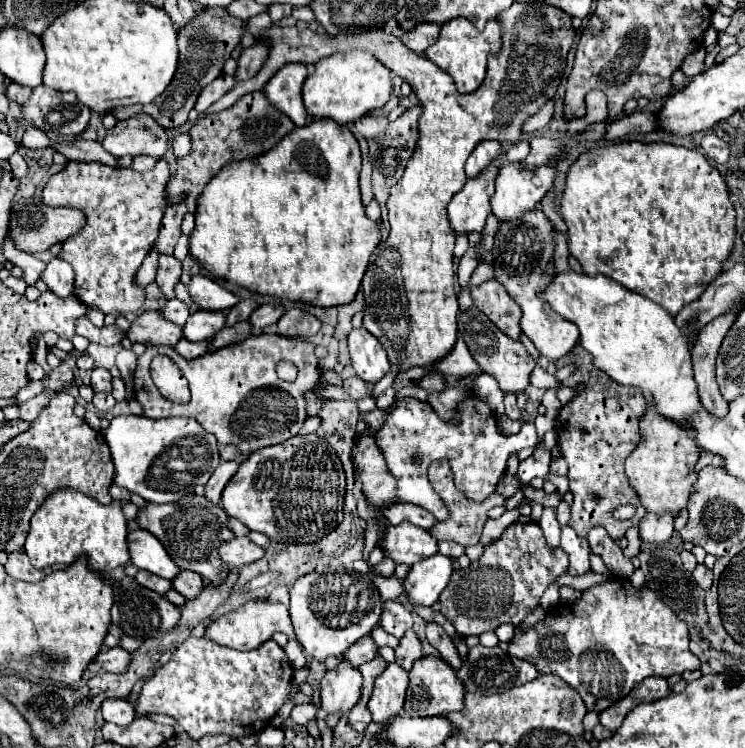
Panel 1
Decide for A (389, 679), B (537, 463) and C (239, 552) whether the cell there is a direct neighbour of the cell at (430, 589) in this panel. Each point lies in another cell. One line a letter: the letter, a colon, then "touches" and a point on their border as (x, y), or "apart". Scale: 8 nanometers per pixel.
A: apart
B: apart
C: apart

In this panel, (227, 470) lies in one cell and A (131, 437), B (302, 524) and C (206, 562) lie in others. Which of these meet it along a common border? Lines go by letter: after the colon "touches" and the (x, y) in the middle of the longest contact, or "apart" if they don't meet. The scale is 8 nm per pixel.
A: touches (212, 473)
B: touches (227, 482)
C: touches (211, 501)

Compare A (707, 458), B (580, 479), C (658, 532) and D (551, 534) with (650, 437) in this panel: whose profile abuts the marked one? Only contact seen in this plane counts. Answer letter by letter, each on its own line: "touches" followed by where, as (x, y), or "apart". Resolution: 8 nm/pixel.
A: touches (697, 462)
B: touches (629, 455)
C: touches (662, 513)
D: apart

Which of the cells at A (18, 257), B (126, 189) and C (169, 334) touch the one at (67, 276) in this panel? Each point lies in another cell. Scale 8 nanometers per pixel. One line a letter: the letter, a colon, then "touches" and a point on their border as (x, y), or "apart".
A: touches (42, 270)
B: touches (73, 271)
C: apart

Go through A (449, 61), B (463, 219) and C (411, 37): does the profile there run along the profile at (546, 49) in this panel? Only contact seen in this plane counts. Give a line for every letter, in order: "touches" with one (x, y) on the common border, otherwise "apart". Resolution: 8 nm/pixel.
A: touches (485, 72)
B: touches (447, 206)
C: touches (409, 48)

